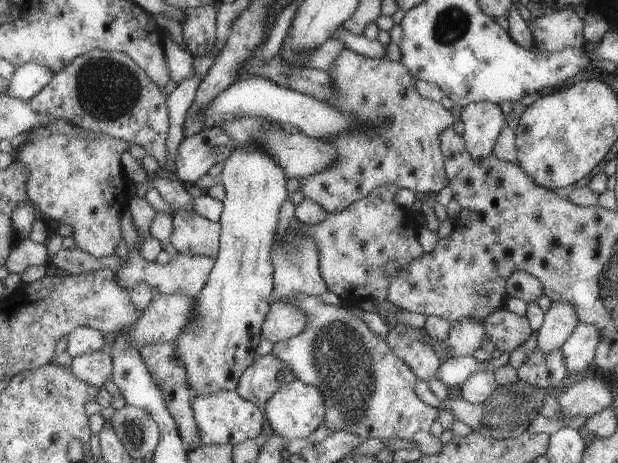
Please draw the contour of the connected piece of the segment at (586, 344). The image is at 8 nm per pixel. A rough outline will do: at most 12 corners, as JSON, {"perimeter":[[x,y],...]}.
{"perimeter":[[578,322],[560,346],[568,375],[587,370],[599,333]]}

